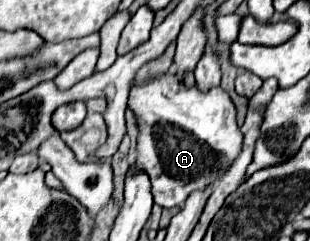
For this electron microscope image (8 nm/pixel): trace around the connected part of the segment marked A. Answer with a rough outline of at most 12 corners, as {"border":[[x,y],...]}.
{"border":[[171,72],[131,84],[133,168],[161,208],[241,150],[235,106]]}

